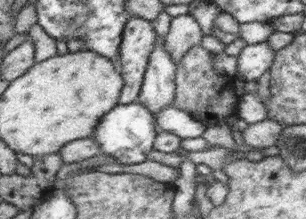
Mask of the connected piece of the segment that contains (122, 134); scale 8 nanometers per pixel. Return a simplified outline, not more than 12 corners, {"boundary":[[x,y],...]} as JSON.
{"boundary":[[116,105],[92,137],[117,163],[142,164],[154,148],[156,115]]}

